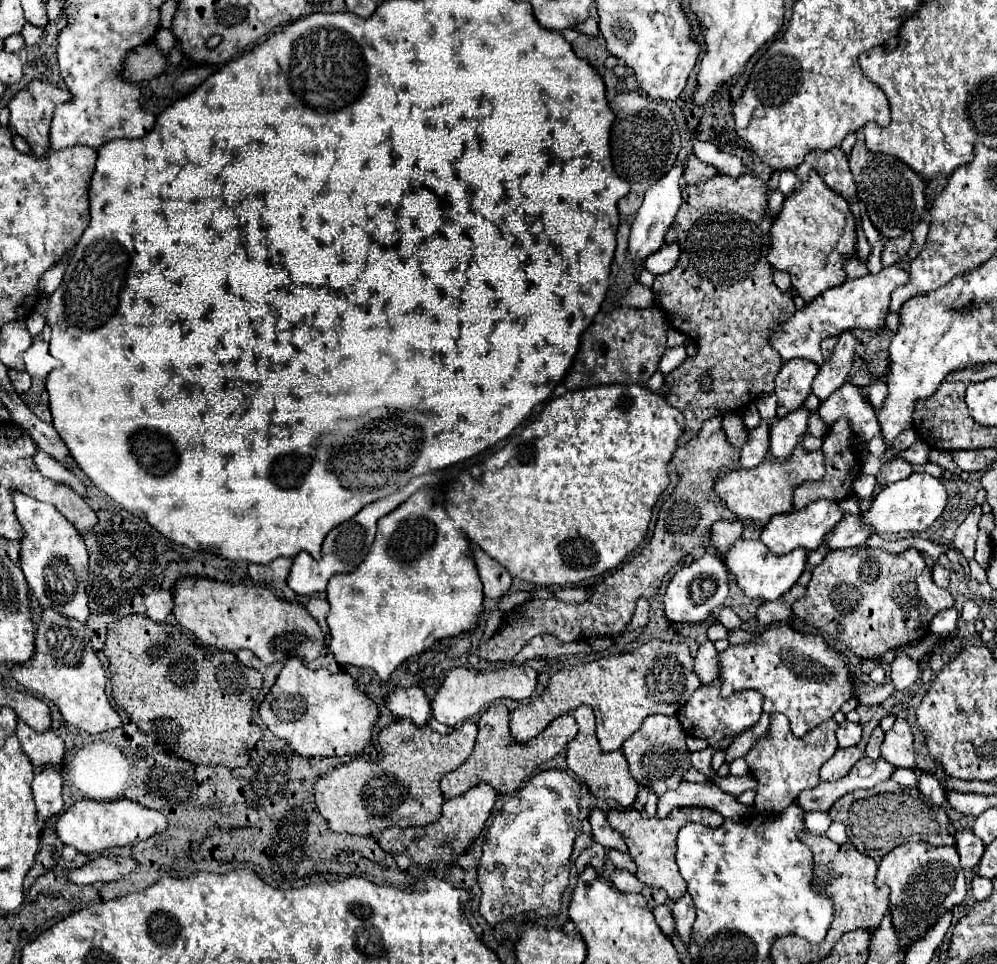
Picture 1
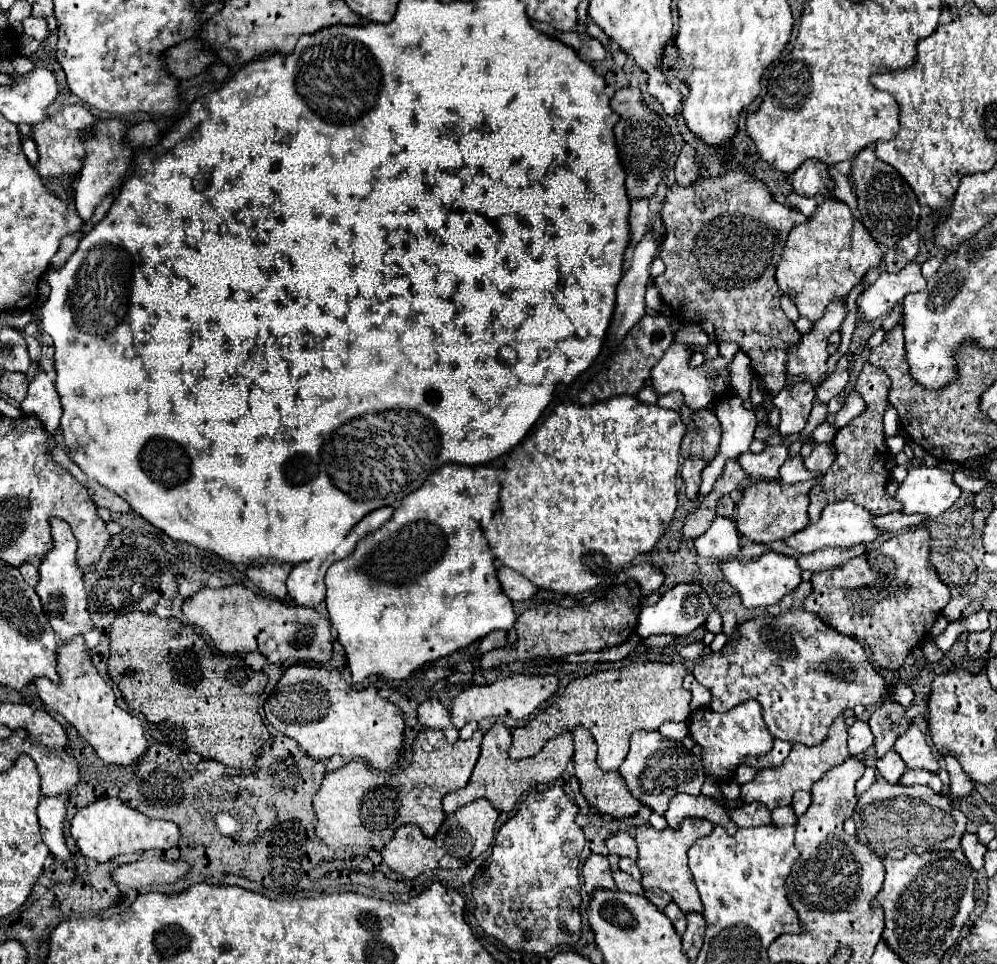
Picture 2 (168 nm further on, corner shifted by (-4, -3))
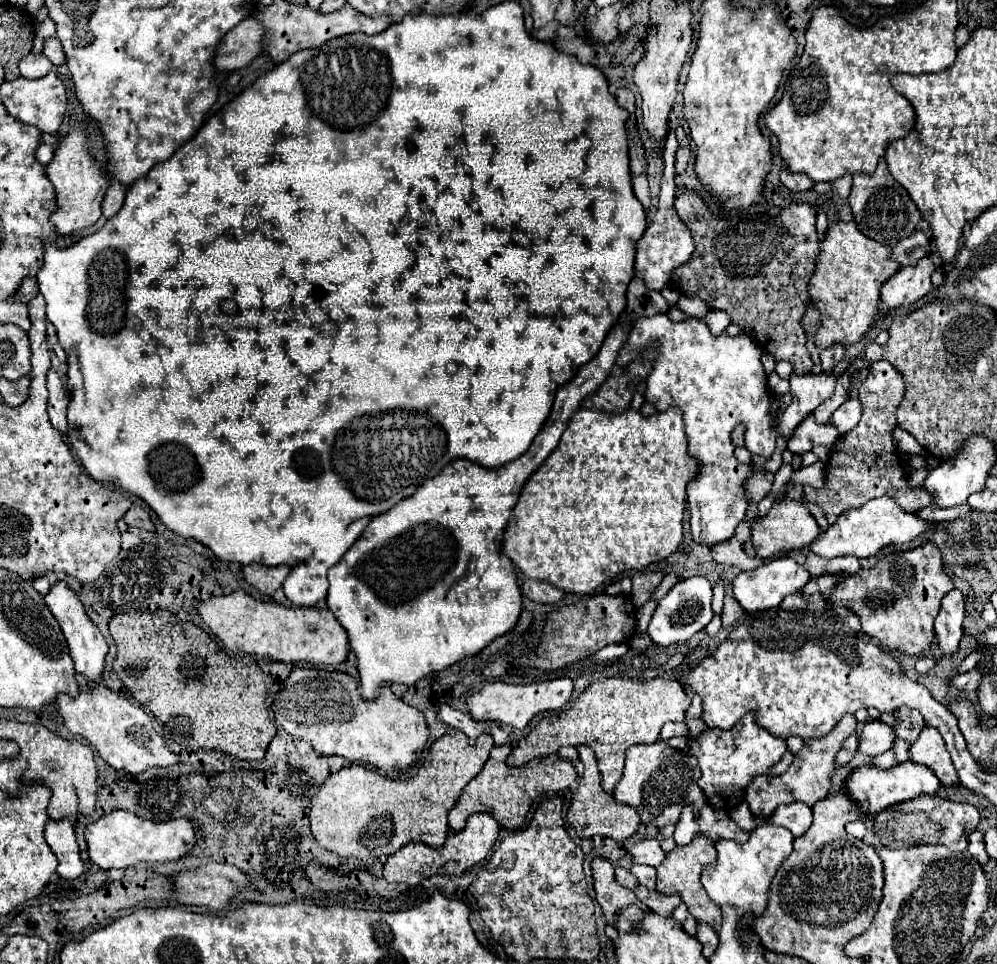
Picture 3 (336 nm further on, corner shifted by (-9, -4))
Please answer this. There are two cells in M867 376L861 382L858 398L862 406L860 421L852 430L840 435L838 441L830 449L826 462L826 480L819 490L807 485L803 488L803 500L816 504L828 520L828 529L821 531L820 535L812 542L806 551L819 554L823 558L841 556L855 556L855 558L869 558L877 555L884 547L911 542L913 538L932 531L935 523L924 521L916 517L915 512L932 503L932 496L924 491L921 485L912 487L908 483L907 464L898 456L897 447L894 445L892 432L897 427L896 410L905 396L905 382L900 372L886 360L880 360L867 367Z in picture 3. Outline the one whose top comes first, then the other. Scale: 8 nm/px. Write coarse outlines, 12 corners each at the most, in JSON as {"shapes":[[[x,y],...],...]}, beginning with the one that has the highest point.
{"shapes":[[[867,367],[860,421],[840,435],[816,504],[830,525],[887,496],[915,513],[932,496],[908,483],[892,432],[904,378]],[[881,498],[840,514],[805,550],[869,558],[934,522]]]}

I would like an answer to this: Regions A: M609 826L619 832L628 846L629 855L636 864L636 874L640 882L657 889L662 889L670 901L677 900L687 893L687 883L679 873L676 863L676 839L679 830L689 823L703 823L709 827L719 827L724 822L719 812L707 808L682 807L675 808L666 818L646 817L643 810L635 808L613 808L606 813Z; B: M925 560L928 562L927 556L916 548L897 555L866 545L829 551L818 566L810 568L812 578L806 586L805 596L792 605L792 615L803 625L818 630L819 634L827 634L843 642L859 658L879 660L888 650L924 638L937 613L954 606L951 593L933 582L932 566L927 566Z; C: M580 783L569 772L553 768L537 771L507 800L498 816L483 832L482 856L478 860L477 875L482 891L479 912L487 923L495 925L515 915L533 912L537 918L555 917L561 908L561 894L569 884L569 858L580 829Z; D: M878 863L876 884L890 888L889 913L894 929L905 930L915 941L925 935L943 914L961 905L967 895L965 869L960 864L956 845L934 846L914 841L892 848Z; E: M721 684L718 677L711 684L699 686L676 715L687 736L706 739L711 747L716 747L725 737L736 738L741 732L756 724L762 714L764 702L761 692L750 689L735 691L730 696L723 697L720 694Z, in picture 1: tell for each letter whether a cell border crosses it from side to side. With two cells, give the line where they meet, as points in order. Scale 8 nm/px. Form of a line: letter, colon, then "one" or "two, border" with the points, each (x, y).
A: one
B: one
C: one
D: one
E: one

